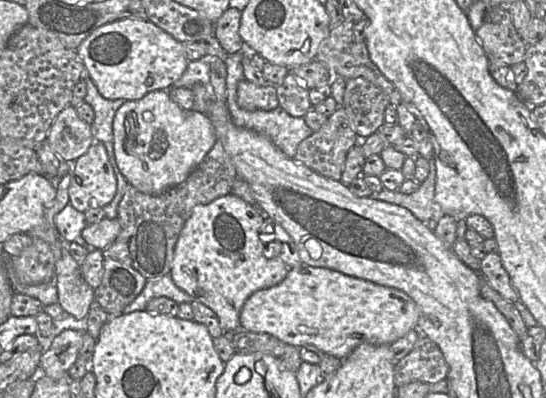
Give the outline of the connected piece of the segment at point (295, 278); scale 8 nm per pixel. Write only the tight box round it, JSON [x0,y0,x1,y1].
[240,263,420,360]

